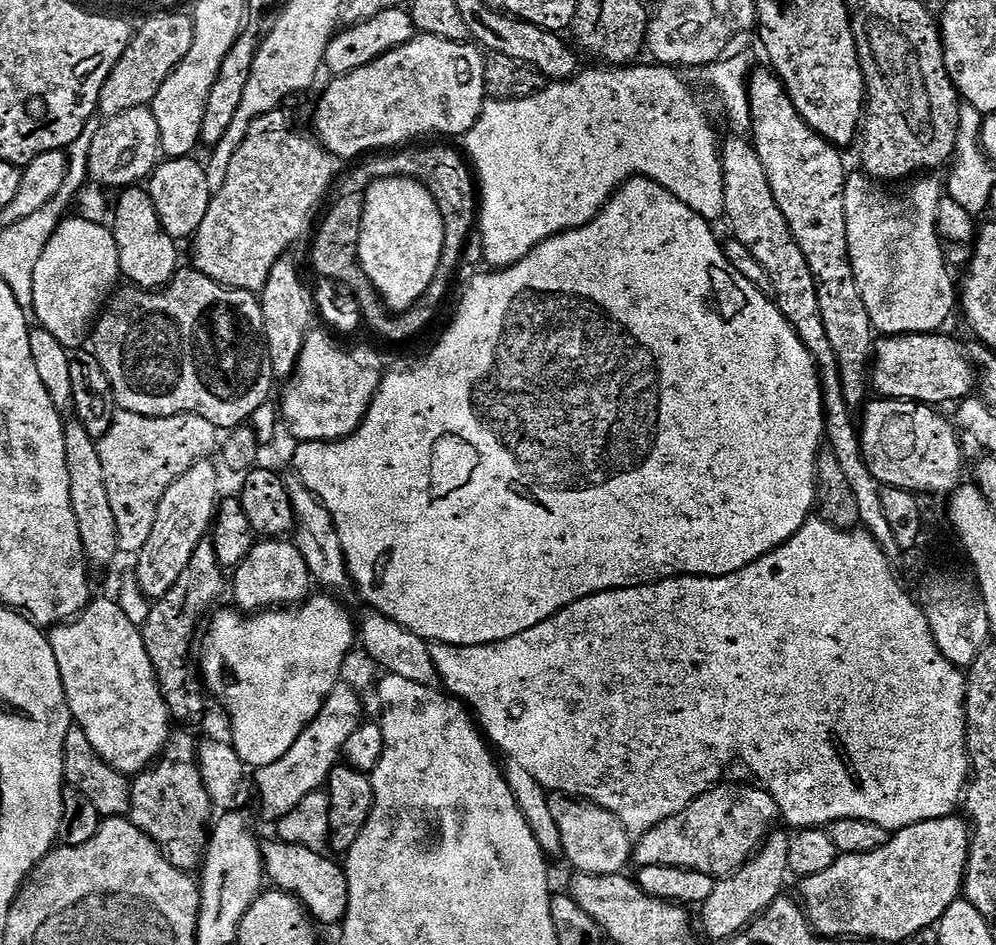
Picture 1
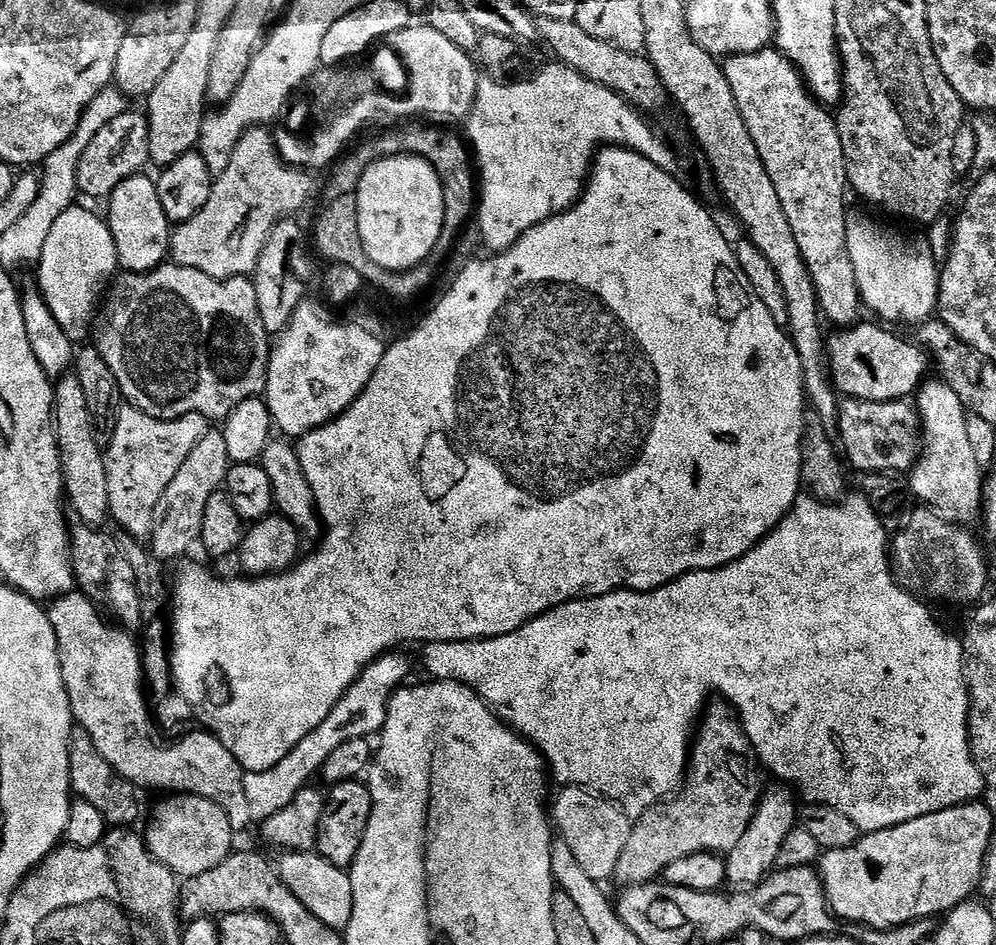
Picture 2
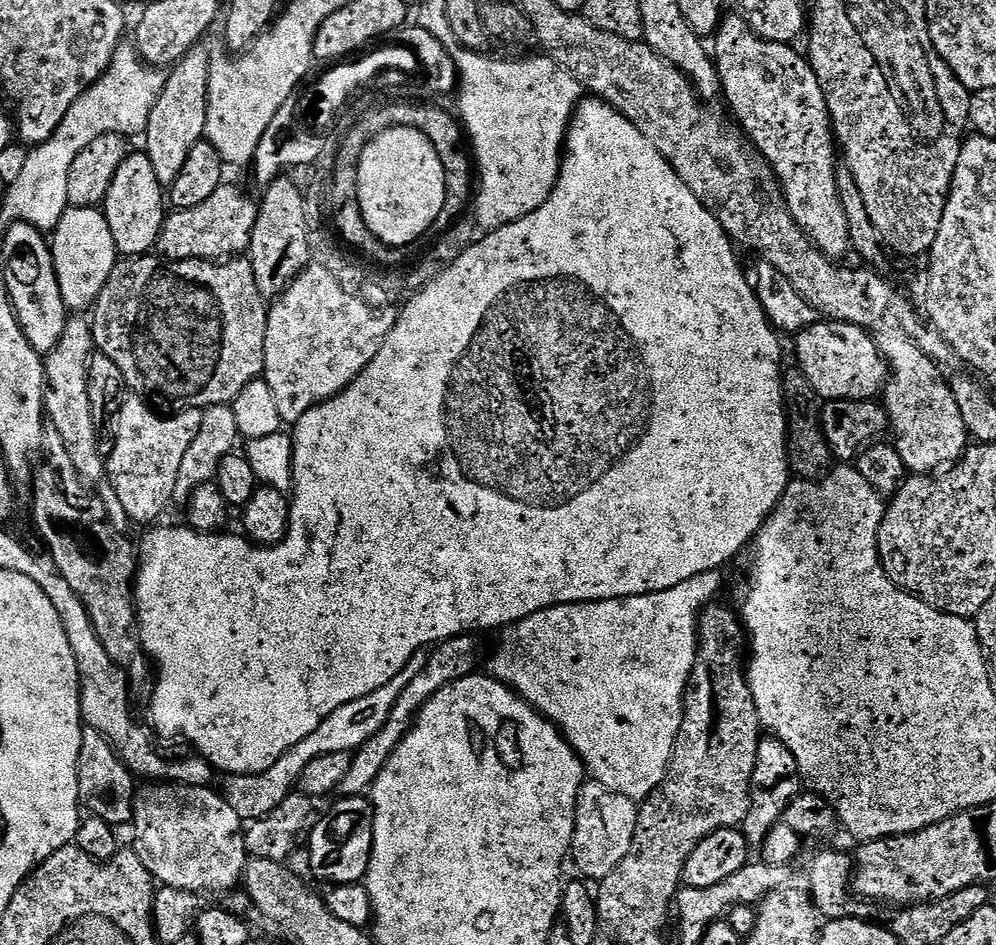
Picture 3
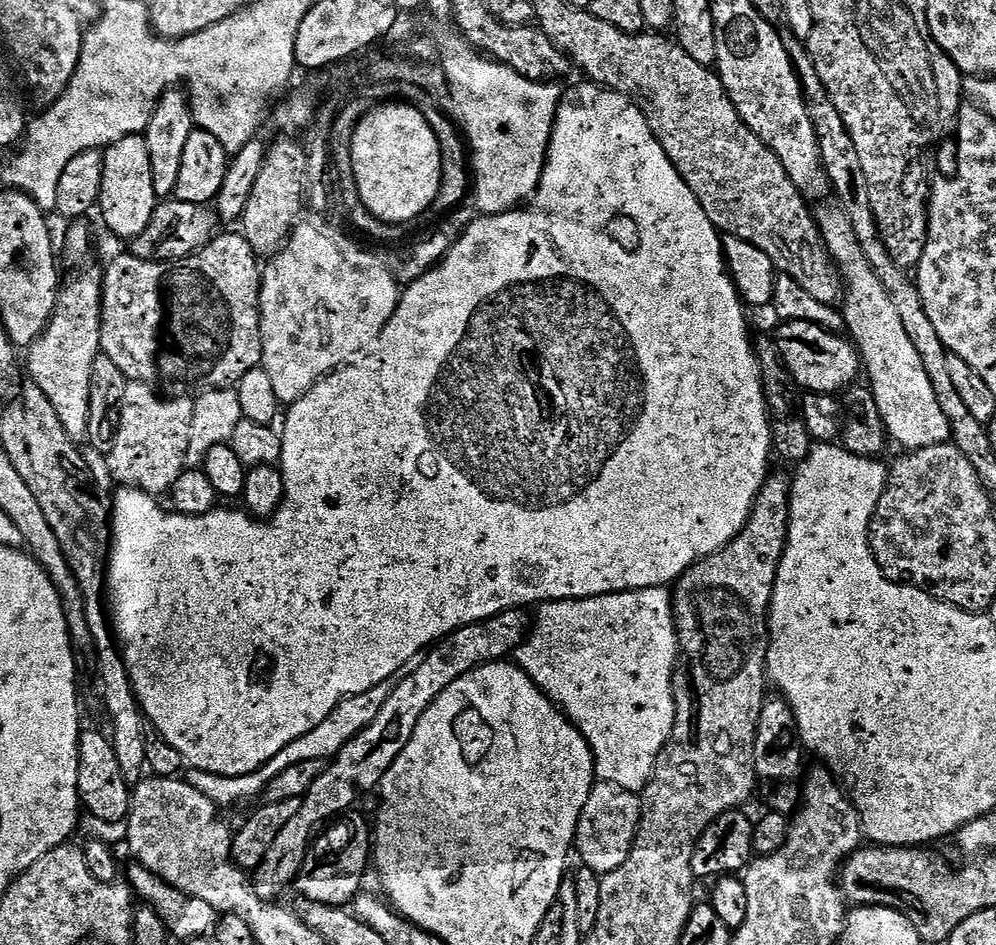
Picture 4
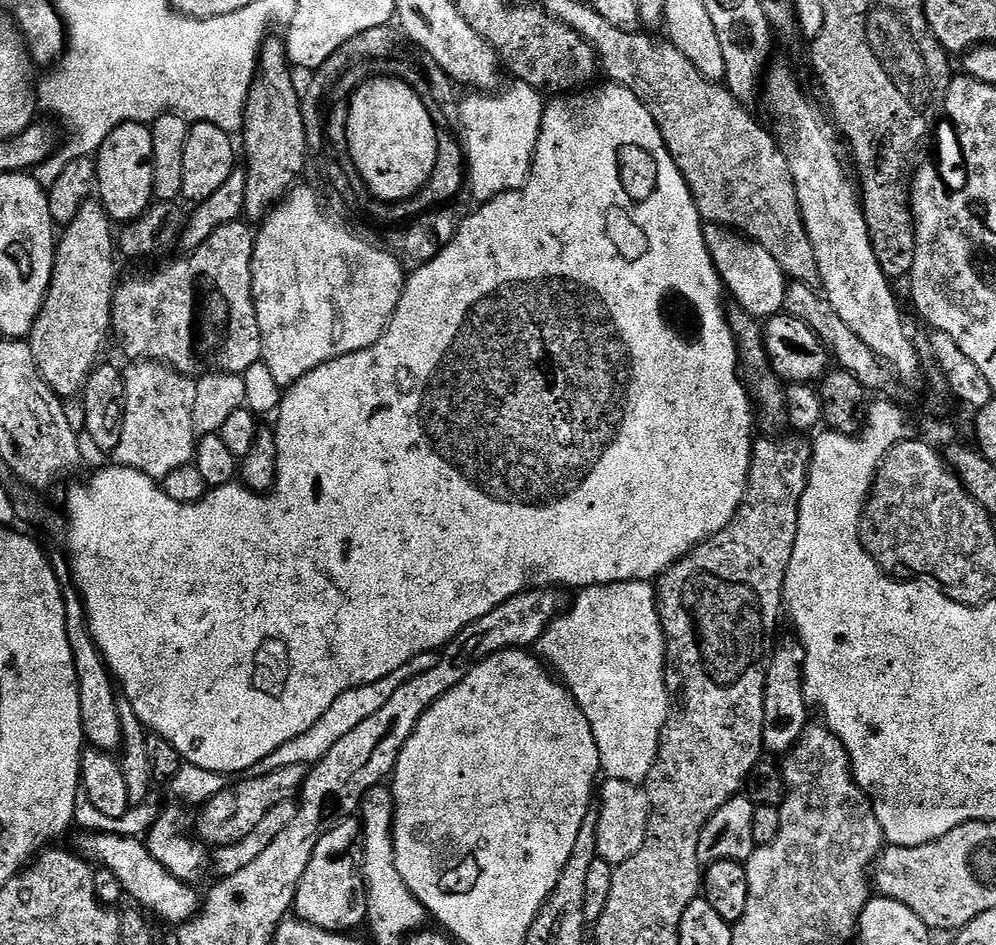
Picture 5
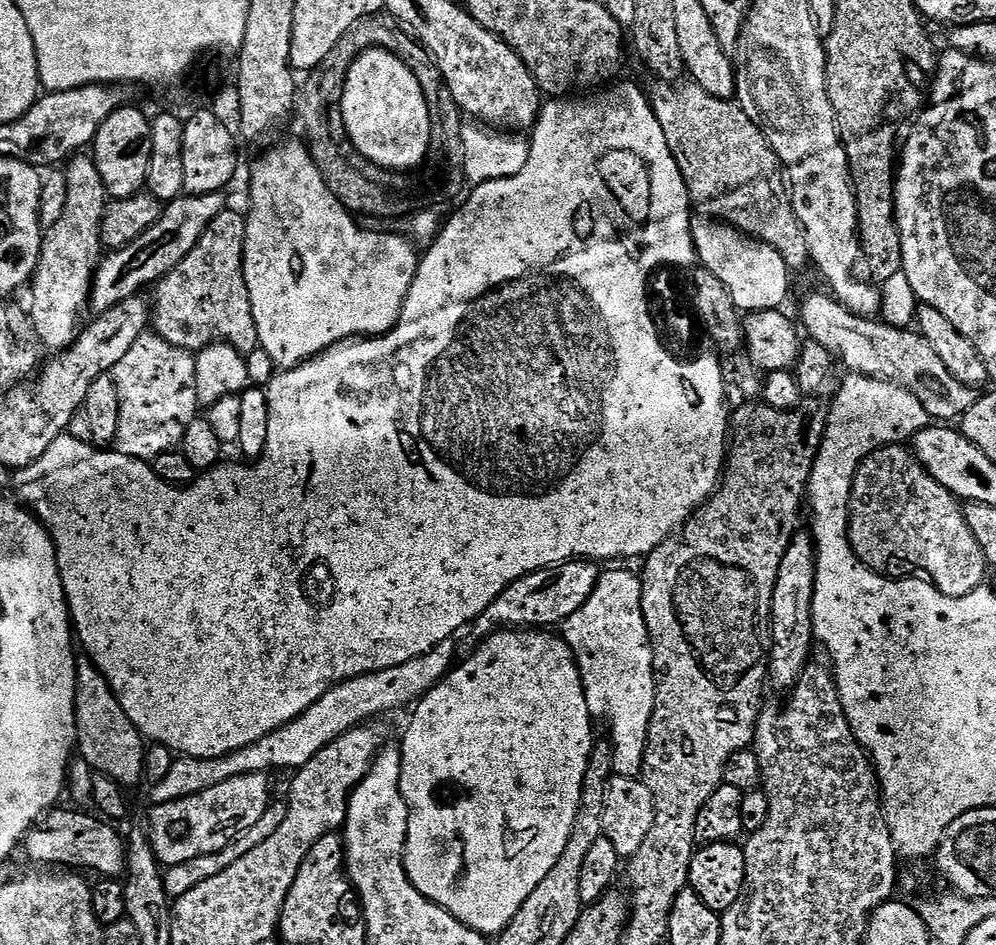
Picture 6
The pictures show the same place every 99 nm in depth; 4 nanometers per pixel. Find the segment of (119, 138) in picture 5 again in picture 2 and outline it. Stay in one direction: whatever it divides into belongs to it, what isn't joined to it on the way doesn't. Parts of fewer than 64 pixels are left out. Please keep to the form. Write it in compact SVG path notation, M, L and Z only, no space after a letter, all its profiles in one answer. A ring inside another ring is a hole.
M137 174L126 178L112 191L107 204L106 221L117 247L119 267L124 272L152 272L169 259L173 225L166 218L166 210L162 210L153 177Z

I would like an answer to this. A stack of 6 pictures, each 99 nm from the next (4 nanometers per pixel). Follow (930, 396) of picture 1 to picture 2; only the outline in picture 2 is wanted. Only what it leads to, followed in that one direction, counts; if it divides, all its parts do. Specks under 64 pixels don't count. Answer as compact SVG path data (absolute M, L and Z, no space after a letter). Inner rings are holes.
M857 323L841 331L827 341L828 367L832 383L841 397L849 400L869 400L886 402L911 397L925 383L929 375L930 357L919 344L911 339L903 340L892 332L887 332L879 323Z

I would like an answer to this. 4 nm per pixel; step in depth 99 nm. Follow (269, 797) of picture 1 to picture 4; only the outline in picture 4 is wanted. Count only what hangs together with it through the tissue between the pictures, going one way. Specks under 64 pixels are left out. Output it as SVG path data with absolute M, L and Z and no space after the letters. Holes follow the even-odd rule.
M391 679L374 686L374 690L366 690L362 694L354 694L350 698L346 698L323 722L318 722L318 726L314 726L314 730L310 730L310 734L302 734L302 738L294 738L294 742L290 742L290 746L286 746L286 750L282 750L282 754L274 754L274 758L270 758L270 762L266 762L261 768L250 774L219 776L210 774L206 770L192 768L189 771L190 774L186 776L186 780L190 786L200 790L202 794L210 798L211 802L224 810L231 804L238 803L239 800L252 800L255 796L259 797L270 786L270 782L274 782L274 778L278 778L278 774L282 774L282 770L294 766L294 762L306 762L307 760L327 762L331 760L338 754L338 750L342 750L342 746L346 746L346 742L350 742L350 738L362 734L362 730L366 730L366 726L370 726L370 722L374 722L374 718L378 718L378 710L382 710L382 706L386 706L386 698L390 698L390 694L394 694L395 689L396 680Z

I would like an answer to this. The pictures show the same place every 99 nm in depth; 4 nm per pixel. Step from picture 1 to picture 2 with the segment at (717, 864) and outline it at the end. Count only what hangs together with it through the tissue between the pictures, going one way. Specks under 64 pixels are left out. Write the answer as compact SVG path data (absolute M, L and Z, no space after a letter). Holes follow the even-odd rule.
M723 698L713 699L705 707L699 721L682 787L671 798L656 804L650 811L643 812L633 823L626 850L622 850L622 858L618 858L615 879L621 880L621 885L624 886L651 884L659 881L666 868L672 862L678 862L678 858L690 858L690 854L699 852L732 852L734 846L742 842L742 834L746 834L746 826L750 826L756 806L760 802L762 787L760 788L759 771L761 769L758 767L756 749L744 732L744 725L741 724L735 708Z

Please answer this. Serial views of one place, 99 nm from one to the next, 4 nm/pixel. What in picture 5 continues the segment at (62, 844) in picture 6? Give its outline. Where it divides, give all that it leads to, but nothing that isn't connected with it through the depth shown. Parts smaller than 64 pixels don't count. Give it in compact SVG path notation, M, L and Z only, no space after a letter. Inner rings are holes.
M87 831L78 836L80 837L74 845L75 851L93 865L114 870L114 874L118 874L118 882L122 882L125 897L135 902L141 909L147 910L153 917L156 915L158 919L165 920L168 924L179 926L200 911L201 893L196 893L189 881L175 877L170 870L162 866L162 863L156 861L143 839Z

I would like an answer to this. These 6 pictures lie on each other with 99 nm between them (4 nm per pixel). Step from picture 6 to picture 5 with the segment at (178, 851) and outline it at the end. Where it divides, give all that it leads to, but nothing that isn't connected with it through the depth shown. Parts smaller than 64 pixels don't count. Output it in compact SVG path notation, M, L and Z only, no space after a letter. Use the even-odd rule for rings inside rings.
M306 764L282 766L270 774L253 775L251 778L241 779L244 781L234 785L233 788L232 785L226 786L223 791L216 794L214 798L210 798L207 804L199 809L200 821L196 824L197 830L200 831L199 839L205 845L219 846L233 844L246 838L246 834L250 834L250 830L254 830L254 826L258 826L258 822L262 822L262 818L266 818L266 814L274 810L274 806L299 797L308 777L308 770L309 765Z

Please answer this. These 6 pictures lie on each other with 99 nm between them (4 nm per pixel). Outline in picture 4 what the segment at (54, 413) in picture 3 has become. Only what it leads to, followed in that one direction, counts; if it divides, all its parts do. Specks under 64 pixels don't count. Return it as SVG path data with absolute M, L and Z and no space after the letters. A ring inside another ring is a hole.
M88 268L77 276L63 281L59 289L56 305L50 322L44 332L34 341L28 356L28 372L32 375L31 383L41 388L54 410L58 412L59 421L67 436L77 444L87 441L89 432L90 386L94 374L94 362L102 355L102 322L104 321L104 272L101 269Z

